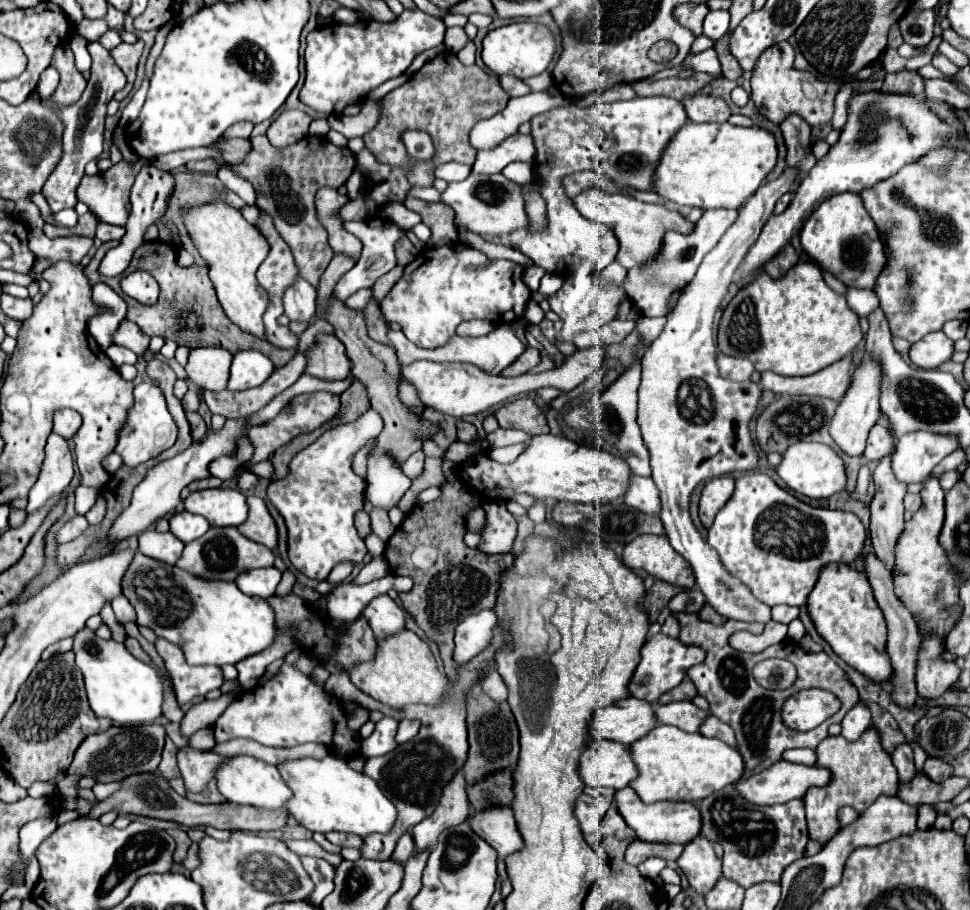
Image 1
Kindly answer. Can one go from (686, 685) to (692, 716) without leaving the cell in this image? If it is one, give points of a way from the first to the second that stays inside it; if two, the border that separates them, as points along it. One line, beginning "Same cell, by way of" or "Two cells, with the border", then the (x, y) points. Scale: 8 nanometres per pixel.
Two cells, with the border (659, 704), (665, 705), (671, 703), (672, 701), (683, 700), (693, 701)

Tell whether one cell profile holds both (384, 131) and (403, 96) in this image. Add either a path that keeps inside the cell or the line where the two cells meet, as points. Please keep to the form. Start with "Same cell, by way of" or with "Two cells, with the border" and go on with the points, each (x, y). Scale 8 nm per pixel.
Same cell, by way of (396, 114)

